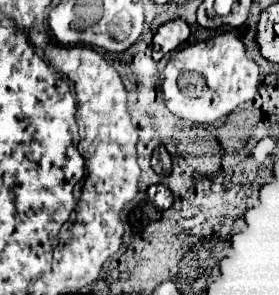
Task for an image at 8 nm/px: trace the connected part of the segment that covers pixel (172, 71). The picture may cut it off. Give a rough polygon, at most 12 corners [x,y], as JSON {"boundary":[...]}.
{"boundary":[[234,33],[176,51],[164,105],[212,123],[258,91],[258,65]]}

